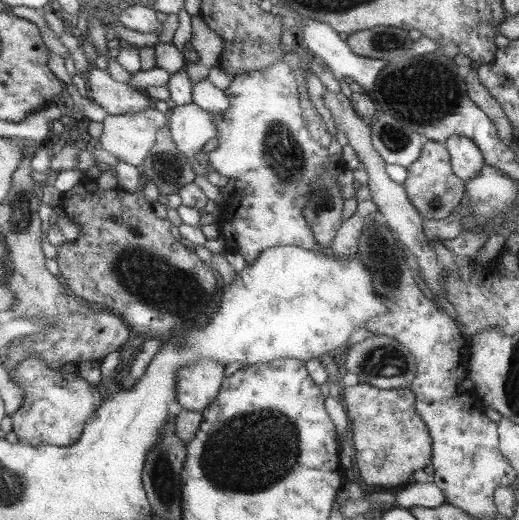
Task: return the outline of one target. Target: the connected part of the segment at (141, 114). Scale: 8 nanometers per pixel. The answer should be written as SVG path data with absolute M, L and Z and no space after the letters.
M153 106L142 108L140 111L131 111L118 115L105 115L102 120L102 133L98 138L100 147L113 154L120 162L126 166L130 165L139 168L145 155L153 146L155 133L165 126L167 116L165 113L157 111Z

